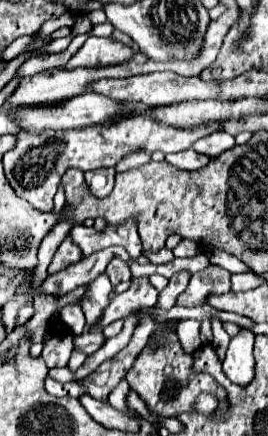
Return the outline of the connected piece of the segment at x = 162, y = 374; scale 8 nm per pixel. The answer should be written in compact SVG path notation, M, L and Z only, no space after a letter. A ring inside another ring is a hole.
M160 327L154 329L154 333L150 335L146 347L138 353L132 369L126 373L126 381L132 389L136 389L136 393L144 395L144 401L148 401L148 407L156 413L164 413L164 417L174 417L180 411L188 411L192 409L196 397L200 391L214 391L210 375L204 373L194 373L192 371L192 363L194 357L192 353L186 353L178 341L176 331L168 331L164 335L164 345L156 347L156 335L160 333Z

